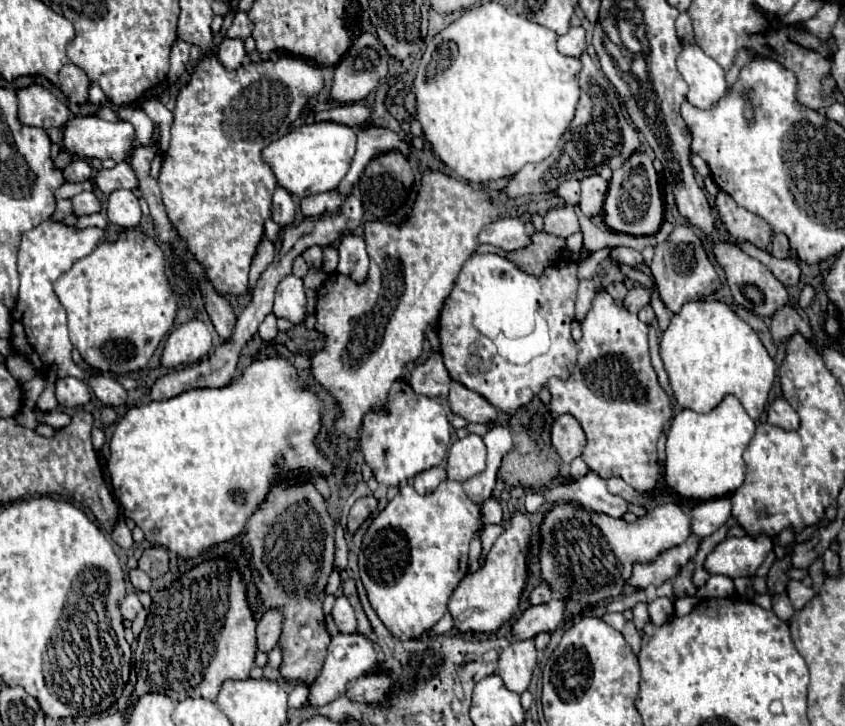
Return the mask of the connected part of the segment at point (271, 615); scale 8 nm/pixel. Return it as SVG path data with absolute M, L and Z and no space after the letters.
M277 609L267 611L259 619L259 627L257 627L257 649L269 653L277 645L281 629L283 629L283 615Z

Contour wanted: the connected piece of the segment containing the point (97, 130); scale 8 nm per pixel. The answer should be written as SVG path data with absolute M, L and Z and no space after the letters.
M85 115L85 117L71 117L67 119L67 123L61 127L61 139L57 143L57 147L65 153L71 153L75 157L81 159L115 159L125 161L133 149L131 145L131 137L133 137L133 125L127 121L119 121L119 123L109 123L101 117L95 115Z

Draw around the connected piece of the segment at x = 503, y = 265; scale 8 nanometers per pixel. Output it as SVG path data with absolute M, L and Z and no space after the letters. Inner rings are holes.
M481 253L471 255L463 265L455 289L445 301L439 317L441 355L451 379L471 387L471 391L483 395L495 409L509 415L539 395L551 377L567 379L577 363L577 345L571 337L577 285L579 281L575 263L551 265L541 277L533 277L519 271L505 257ZM541 319L545 321L551 339L547 353L531 359L527 365L509 363L497 353L493 339L499 333L521 327L521 331L535 331Z

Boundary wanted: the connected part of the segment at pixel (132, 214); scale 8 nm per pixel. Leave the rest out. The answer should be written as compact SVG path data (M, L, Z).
M129 189L113 191L107 201L107 215L109 215L109 221L119 227L125 227L125 229L135 227L141 221L137 195Z

